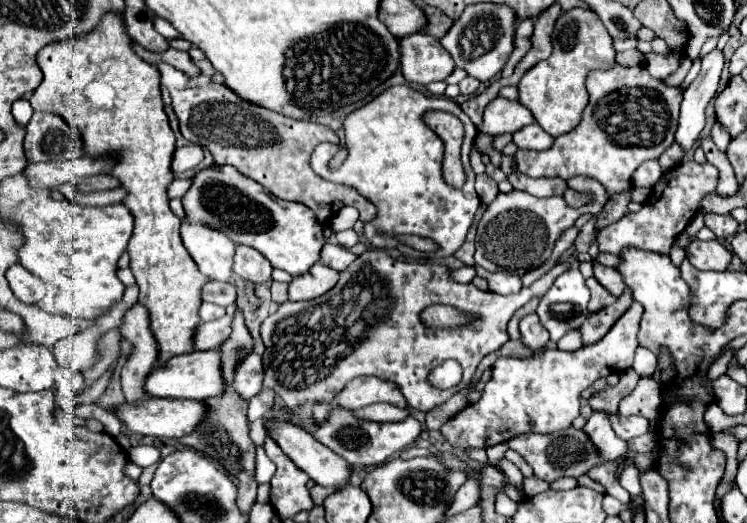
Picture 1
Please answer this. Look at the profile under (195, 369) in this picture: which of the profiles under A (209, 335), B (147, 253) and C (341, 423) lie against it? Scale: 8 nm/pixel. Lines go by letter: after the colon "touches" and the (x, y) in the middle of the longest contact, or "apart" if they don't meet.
A: touches (207, 349)
B: touches (175, 355)
C: apart

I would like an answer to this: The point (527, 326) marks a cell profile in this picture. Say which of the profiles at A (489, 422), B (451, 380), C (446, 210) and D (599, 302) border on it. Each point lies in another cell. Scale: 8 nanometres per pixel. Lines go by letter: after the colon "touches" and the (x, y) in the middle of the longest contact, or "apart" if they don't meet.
A: touches (543, 349)
B: apart
C: apart
D: apart

